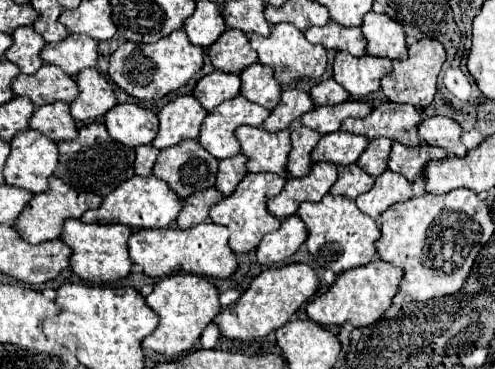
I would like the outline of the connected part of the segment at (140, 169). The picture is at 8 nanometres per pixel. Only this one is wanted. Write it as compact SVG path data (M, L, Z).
M142 145L136 147L136 159L134 159L134 173L136 175L150 175L152 173L152 165L158 157L158 149L154 149L152 145Z

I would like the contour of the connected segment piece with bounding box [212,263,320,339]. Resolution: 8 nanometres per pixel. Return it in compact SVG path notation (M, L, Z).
M290 263L284 267L270 267L262 271L250 287L242 293L242 297L234 303L222 309L214 317L214 325L220 329L222 337L226 339L258 339L268 335L270 331L276 331L282 327L290 315L298 311L300 305L304 305L318 289L318 277L312 267L302 263Z

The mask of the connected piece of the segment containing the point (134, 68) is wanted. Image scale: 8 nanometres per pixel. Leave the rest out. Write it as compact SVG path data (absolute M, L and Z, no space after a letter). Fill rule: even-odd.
M172 31L168 37L150 43L150 45L138 45L138 43L124 43L110 55L110 79L128 95L136 99L160 99L166 93L178 91L200 67L202 67L202 49L192 45L184 31ZM150 77L148 83L144 79Z

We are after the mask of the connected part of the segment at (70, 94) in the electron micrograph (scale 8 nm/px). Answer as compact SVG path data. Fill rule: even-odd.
M42 65L36 75L20 73L12 81L12 91L14 95L28 97L36 107L52 101L72 103L78 95L76 81L56 65Z

